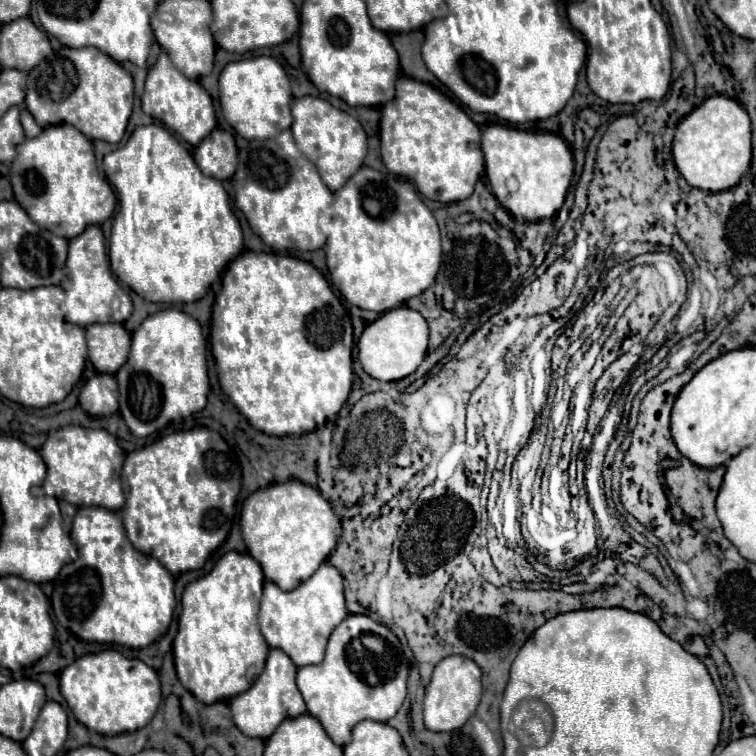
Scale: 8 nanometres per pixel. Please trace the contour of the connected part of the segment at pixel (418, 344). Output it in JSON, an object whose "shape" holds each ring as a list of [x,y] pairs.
{"shape":[[[401,306],[401,308],[385,312],[381,318],[371,322],[363,330],[357,342],[359,362],[363,370],[375,380],[381,380],[381,382],[401,380],[413,374],[419,368],[419,364],[425,360],[427,340],[429,340],[429,328],[425,318],[417,310]]]}

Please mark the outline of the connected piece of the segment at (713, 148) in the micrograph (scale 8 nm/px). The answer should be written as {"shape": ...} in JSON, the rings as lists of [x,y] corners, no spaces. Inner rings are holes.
{"shape":[[[727,96],[707,98],[679,122],[673,138],[673,160],[693,188],[707,192],[733,188],[751,164],[751,122],[745,108]]]}

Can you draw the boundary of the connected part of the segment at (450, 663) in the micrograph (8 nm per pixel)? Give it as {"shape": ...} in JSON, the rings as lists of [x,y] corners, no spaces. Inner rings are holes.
{"shape":[[[447,656],[443,658],[433,672],[433,678],[427,686],[423,710],[425,710],[425,726],[431,732],[453,732],[459,730],[477,710],[481,700],[481,668],[465,658],[465,656]]]}

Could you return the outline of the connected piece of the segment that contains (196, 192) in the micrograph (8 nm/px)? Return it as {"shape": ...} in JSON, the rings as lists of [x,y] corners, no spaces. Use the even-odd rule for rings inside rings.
{"shape":[[[151,124],[151,126],[139,126],[133,130],[131,138],[127,140],[125,146],[121,146],[119,150],[111,152],[105,156],[103,160],[103,170],[105,170],[105,176],[109,178],[109,182],[113,184],[115,192],[117,192],[117,198],[119,198],[119,212],[113,220],[113,230],[111,230],[111,244],[109,244],[109,258],[111,258],[111,268],[113,272],[117,274],[117,278],[127,284],[131,290],[135,290],[139,296],[143,296],[145,300],[149,302],[159,302],[159,304],[189,304],[189,302],[197,302],[201,300],[209,286],[219,278],[219,274],[225,270],[225,266],[239,256],[239,252],[243,250],[243,234],[241,234],[241,226],[239,226],[239,220],[237,216],[233,214],[231,210],[231,204],[229,204],[229,196],[225,192],[225,188],[221,186],[219,180],[215,178],[209,178],[209,176],[203,176],[193,160],[193,156],[189,154],[189,150],[185,150],[175,138],[171,132],[167,132],[163,126],[157,126],[157,124]]]}

